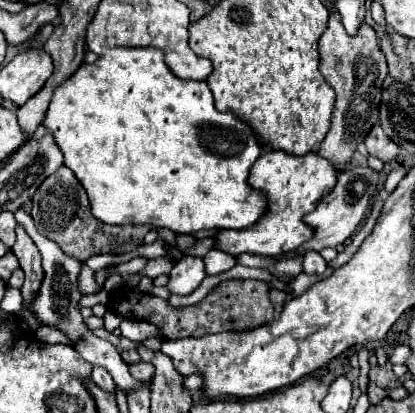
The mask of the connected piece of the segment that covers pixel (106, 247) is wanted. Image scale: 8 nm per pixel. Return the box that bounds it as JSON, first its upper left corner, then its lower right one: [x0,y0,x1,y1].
[30,166,152,262]

